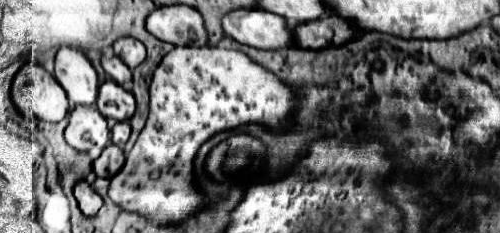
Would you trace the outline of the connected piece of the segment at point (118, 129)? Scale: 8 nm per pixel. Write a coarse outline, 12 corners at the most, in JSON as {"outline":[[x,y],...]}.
{"outline":[[127,121],[115,123],[111,142],[123,149],[131,135]]}

